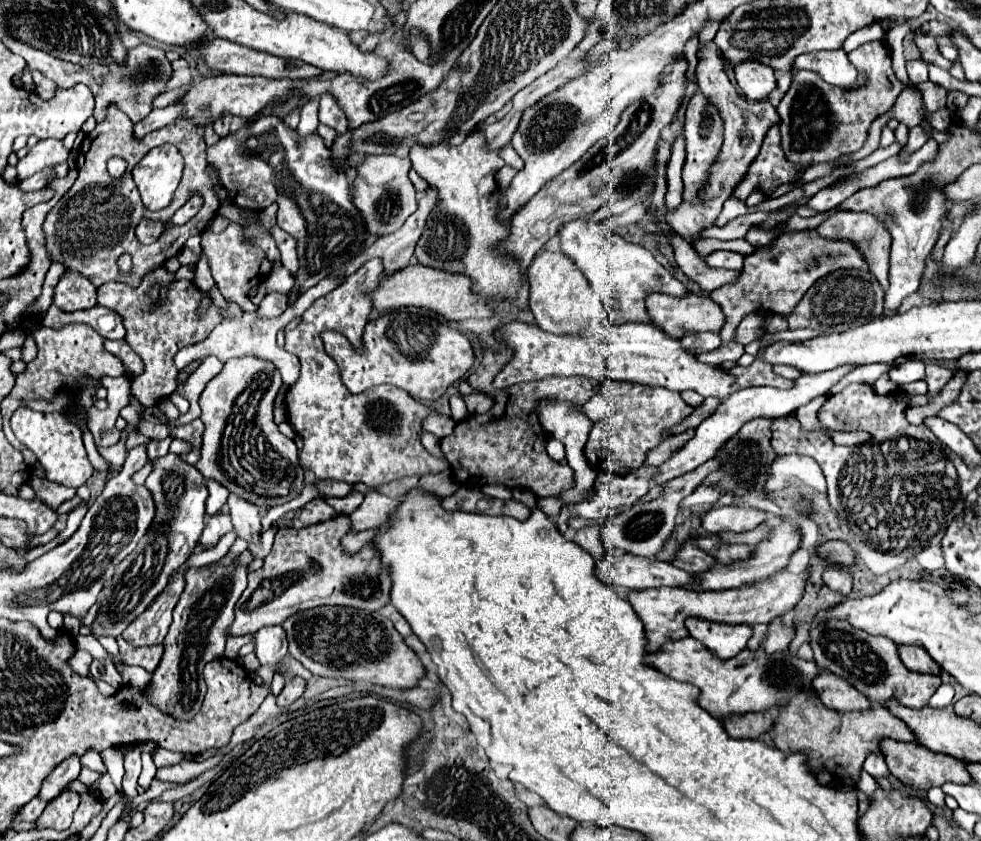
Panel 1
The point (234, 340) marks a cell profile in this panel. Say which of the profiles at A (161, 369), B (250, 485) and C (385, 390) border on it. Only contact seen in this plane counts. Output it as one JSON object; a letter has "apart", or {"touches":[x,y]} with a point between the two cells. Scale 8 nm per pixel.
{"A":{"touches":[195,343]},"B":{"touches":[260,358]},"C":{"touches":[299,361]}}

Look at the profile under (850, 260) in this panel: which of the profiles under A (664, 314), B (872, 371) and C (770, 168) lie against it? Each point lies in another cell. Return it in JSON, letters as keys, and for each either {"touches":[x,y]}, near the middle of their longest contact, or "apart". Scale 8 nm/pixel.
{"A":{"touches":[721,311]},"B":"apart","C":"apart"}

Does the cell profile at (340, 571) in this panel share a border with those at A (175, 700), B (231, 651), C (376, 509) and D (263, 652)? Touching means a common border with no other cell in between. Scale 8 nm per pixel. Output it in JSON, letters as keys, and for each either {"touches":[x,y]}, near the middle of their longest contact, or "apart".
{"A":{"touches":[235,604]},"B":{"touches":[241,634]},"C":{"touches":[349,523]},"D":{"touches":[268,625]}}

